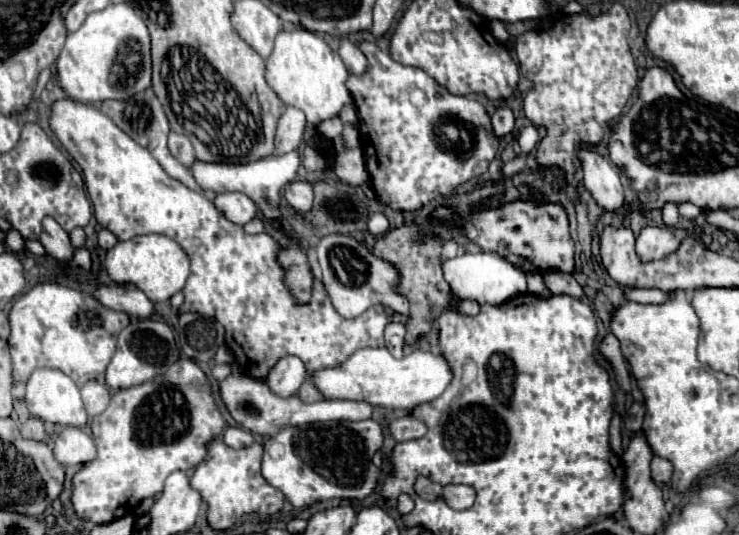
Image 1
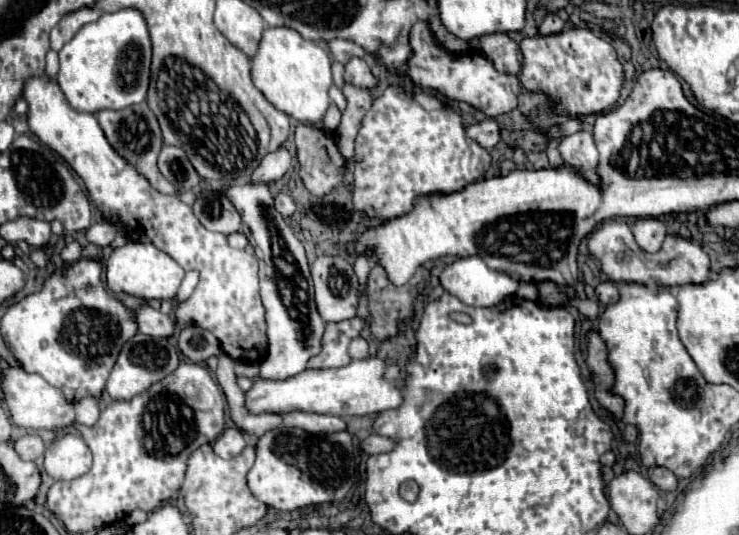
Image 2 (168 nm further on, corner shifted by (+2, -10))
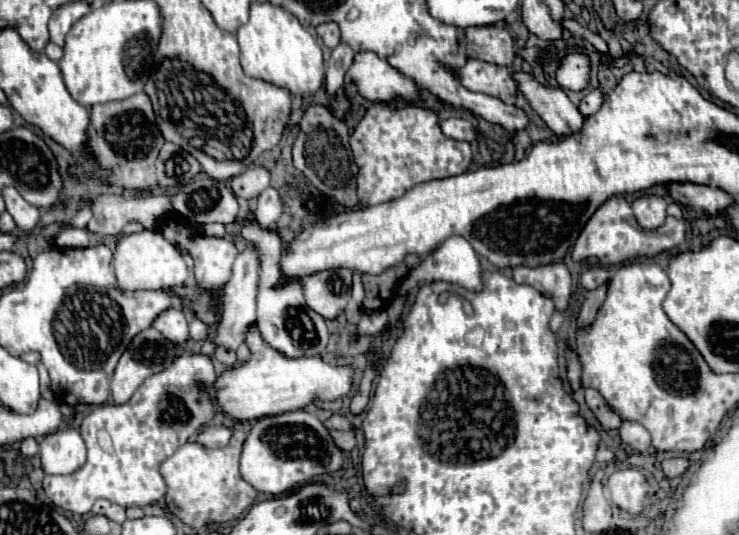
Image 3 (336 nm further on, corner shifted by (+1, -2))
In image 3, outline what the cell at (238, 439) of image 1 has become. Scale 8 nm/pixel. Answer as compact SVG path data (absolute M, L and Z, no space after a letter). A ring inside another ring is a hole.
M206 425L200 429L194 441L202 443L204 447L224 447L230 441L230 435L232 435L232 429L224 425Z

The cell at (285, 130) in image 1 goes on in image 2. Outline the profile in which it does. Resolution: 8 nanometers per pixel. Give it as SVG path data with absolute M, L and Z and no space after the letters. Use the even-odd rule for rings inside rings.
M281 145L277 151L267 153L263 157L261 165L251 175L251 183L273 183L281 179L291 169L291 161L293 161L291 151Z

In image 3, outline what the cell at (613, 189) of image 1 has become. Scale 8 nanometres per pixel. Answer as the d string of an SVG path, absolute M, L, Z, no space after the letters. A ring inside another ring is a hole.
M512 71L512 79L528 105L544 119L544 123L560 137L582 129L582 113L562 89L552 89L524 71Z

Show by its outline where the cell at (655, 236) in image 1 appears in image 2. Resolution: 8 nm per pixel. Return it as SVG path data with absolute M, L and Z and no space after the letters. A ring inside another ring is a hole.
M637 219L631 229L637 245L647 253L657 253L667 235L667 229L659 219Z

